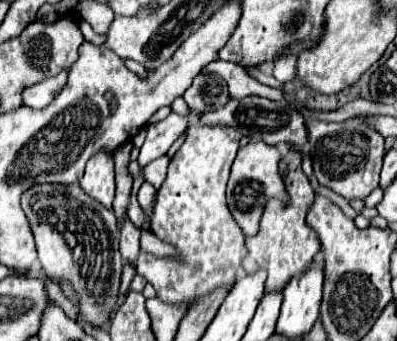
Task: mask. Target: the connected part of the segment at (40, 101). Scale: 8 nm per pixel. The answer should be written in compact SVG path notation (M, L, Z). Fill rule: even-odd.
M62 70L58 76L42 80L40 84L24 90L24 104L30 108L44 108L48 106L54 96L60 92L60 88L66 84L68 78L68 70Z

